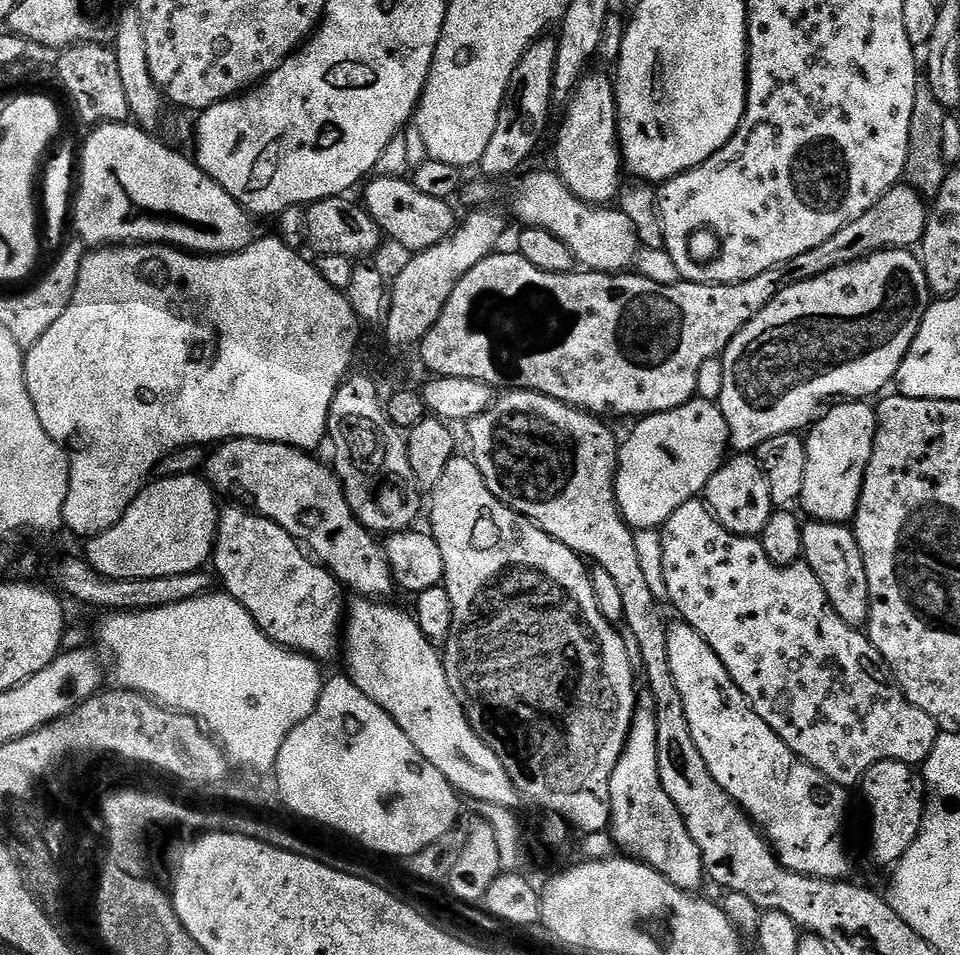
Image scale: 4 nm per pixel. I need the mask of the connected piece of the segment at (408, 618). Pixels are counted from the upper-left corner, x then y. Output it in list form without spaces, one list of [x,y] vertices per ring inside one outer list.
[[[356,598],[356,601],[349,603],[346,608],[346,623],[342,628],[342,660],[348,663],[346,669],[347,675],[352,683],[358,686],[358,690],[362,690],[362,694],[366,694],[373,700],[378,707],[386,710],[386,714],[390,714],[390,718],[394,718],[394,722],[406,734],[406,738],[410,738],[410,742],[414,742],[414,746],[418,750],[418,754],[422,754],[424,760],[430,762],[430,766],[434,766],[439,772],[445,776],[452,787],[456,789],[461,797],[469,796],[472,800],[480,800],[481,805],[497,804],[503,808],[515,809],[517,807],[518,793],[512,784],[512,780],[506,774],[506,770],[502,766],[502,762],[494,754],[494,750],[490,750],[490,746],[486,746],[486,742],[482,742],[482,738],[470,726],[470,722],[466,718],[466,714],[462,710],[462,706],[458,702],[458,698],[454,694],[454,690],[450,690],[450,682],[446,678],[446,670],[441,653],[438,651],[437,645],[430,643],[426,638],[426,634],[422,634],[422,630],[418,626],[415,615],[411,611],[403,612],[400,608],[395,608],[394,605],[388,604],[392,602],[381,602],[376,598]]]

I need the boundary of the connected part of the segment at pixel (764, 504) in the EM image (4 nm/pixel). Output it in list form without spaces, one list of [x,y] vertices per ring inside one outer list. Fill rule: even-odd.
[[[736,454],[725,459],[705,486],[702,500],[716,521],[735,536],[759,537],[774,511],[770,482],[766,482],[766,474],[752,454]]]

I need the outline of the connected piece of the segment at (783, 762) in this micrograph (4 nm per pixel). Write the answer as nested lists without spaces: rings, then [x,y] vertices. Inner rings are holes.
[[[683,622],[673,623],[668,630],[668,653],[670,674],[674,674],[678,694],[682,694],[682,706],[686,706],[690,738],[694,738],[694,746],[698,746],[698,754],[702,754],[702,762],[706,764],[710,778],[714,778],[714,782],[731,798],[733,804],[757,829],[762,830],[783,868],[803,876],[816,876],[820,880],[845,879],[852,864],[848,861],[844,836],[840,833],[844,828],[844,816],[839,806],[832,801],[831,794],[823,788],[825,785],[820,773],[795,756],[790,746],[786,746],[786,742],[782,742],[782,738],[778,738],[778,734],[774,734],[774,730],[770,730],[770,726],[758,718],[742,690],[738,690],[734,678],[730,678],[726,666],[722,666],[722,658],[714,654],[698,630]]]

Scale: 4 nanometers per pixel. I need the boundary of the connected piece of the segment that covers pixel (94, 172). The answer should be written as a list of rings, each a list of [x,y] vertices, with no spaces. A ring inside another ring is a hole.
[[[105,122],[89,132],[92,133],[88,136],[88,144],[100,148],[100,160],[95,160],[91,154],[84,155],[78,169],[78,191],[74,196],[75,235],[85,245],[167,244],[205,256],[227,256],[252,245],[253,217],[225,188],[218,186],[214,178],[203,172],[195,159],[188,157],[187,160],[180,153],[183,151],[169,146],[163,139],[155,140],[151,131],[132,122]]]

